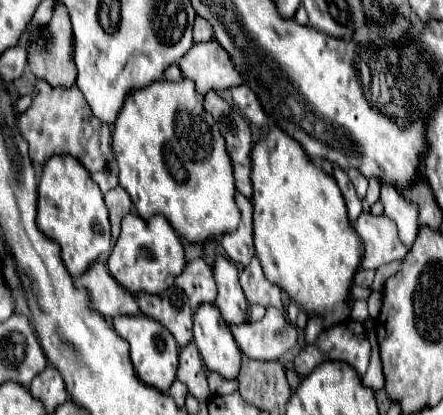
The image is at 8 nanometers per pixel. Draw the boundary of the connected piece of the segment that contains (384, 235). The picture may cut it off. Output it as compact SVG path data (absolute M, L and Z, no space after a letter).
M360 214L354 222L354 230L364 244L364 254L360 260L364 270L378 270L384 264L402 262L408 254L408 248L398 238L396 222L388 216Z

